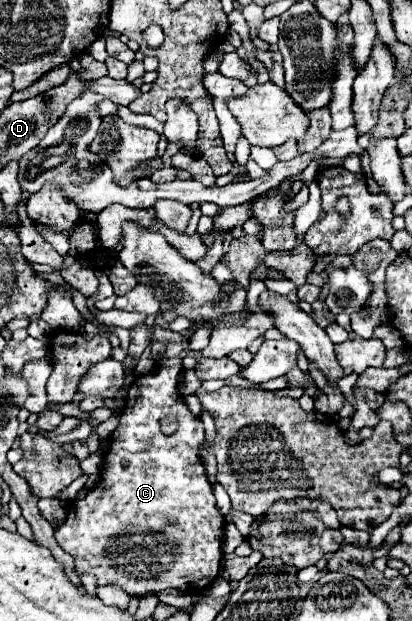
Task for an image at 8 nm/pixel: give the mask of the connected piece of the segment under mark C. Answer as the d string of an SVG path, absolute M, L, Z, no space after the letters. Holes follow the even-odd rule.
M168 358L160 362L154 372L136 378L128 390L128 400L120 414L120 424L110 434L108 450L100 470L100 482L88 490L82 500L70 504L66 518L54 530L54 538L60 548L74 556L76 572L96 576L98 588L118 586L134 598L158 594L168 588L184 594L194 594L204 590L220 574L224 516L216 508L212 484L200 460L204 424L184 404L184 398L178 390L180 372L182 360ZM166 416L178 418L178 430L170 436L160 430L160 422Z

